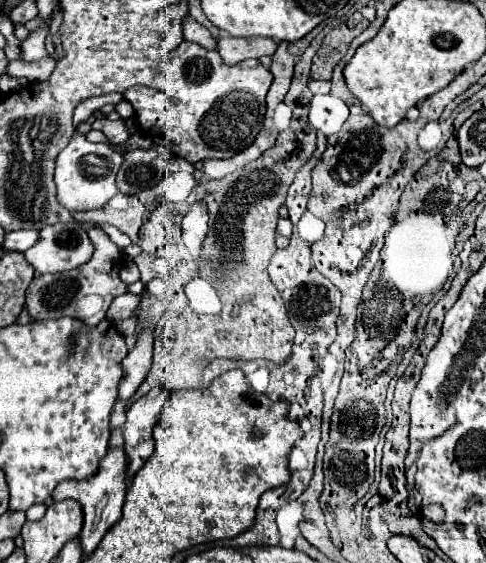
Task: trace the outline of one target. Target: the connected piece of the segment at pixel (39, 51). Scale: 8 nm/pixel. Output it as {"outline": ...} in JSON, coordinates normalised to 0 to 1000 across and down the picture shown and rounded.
{"outline":[[[84,48],[64,55],[47,73],[39,73],[39,87],[43,87],[43,105],[47,108],[72,108],[97,98],[93,91],[93,66],[101,62],[101,48]]]}

